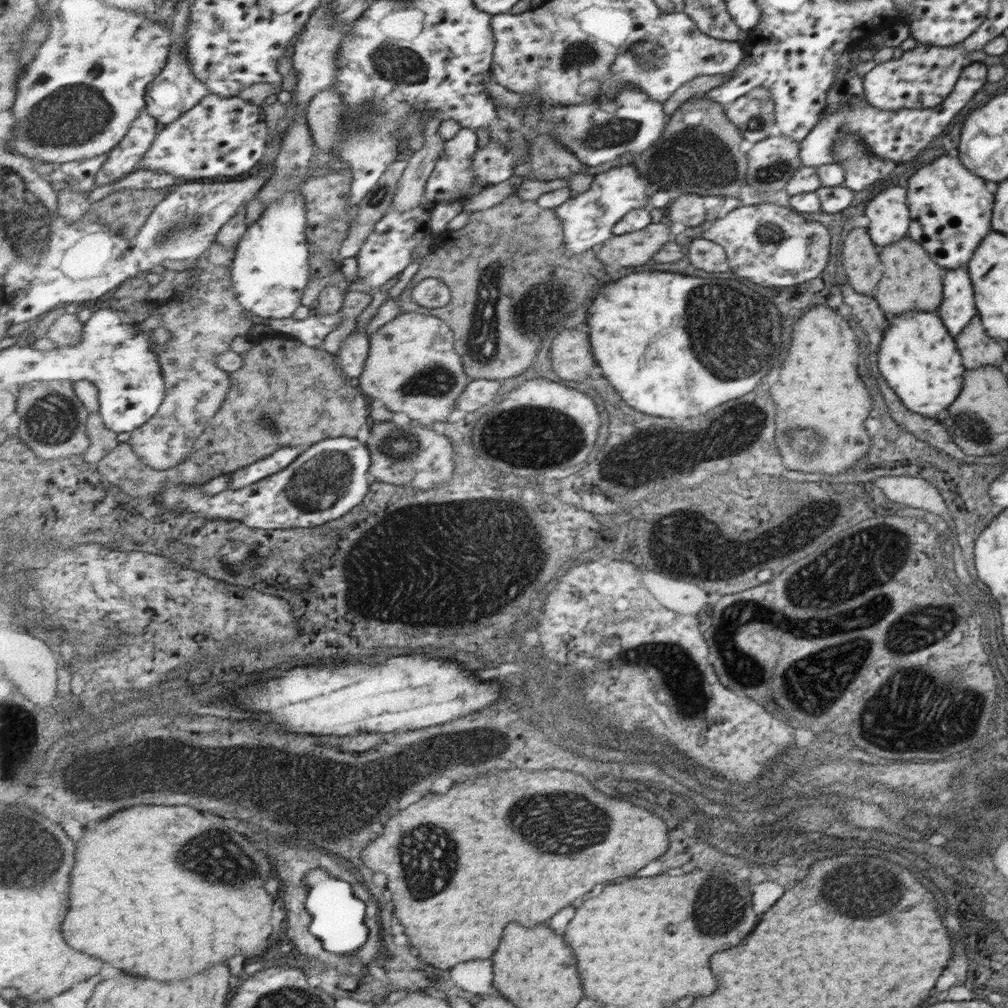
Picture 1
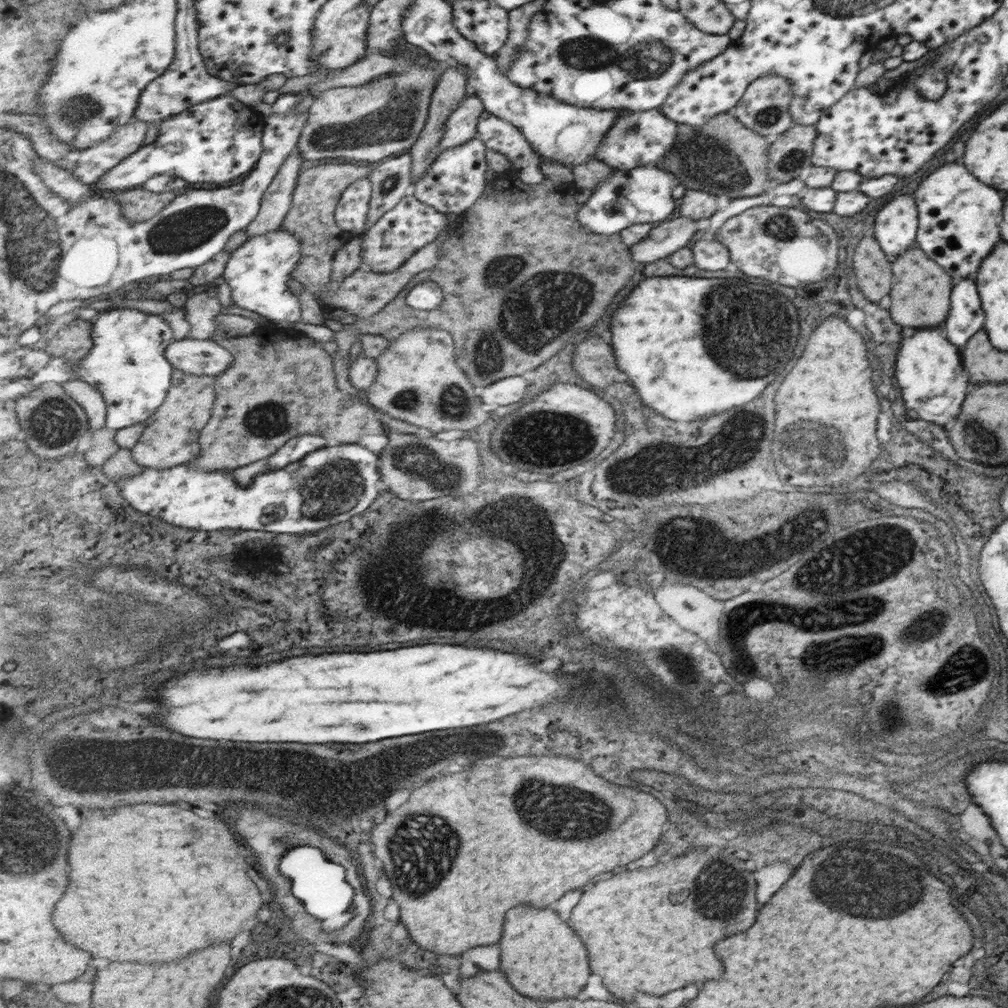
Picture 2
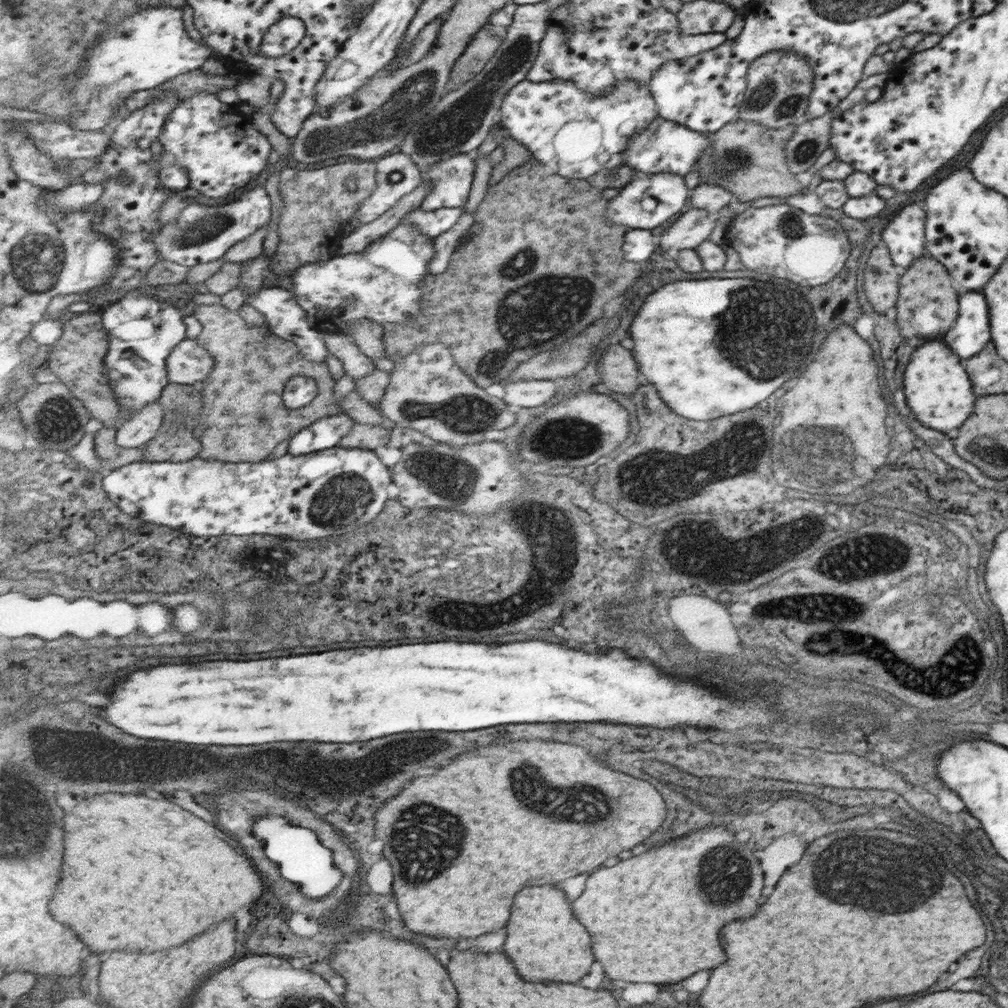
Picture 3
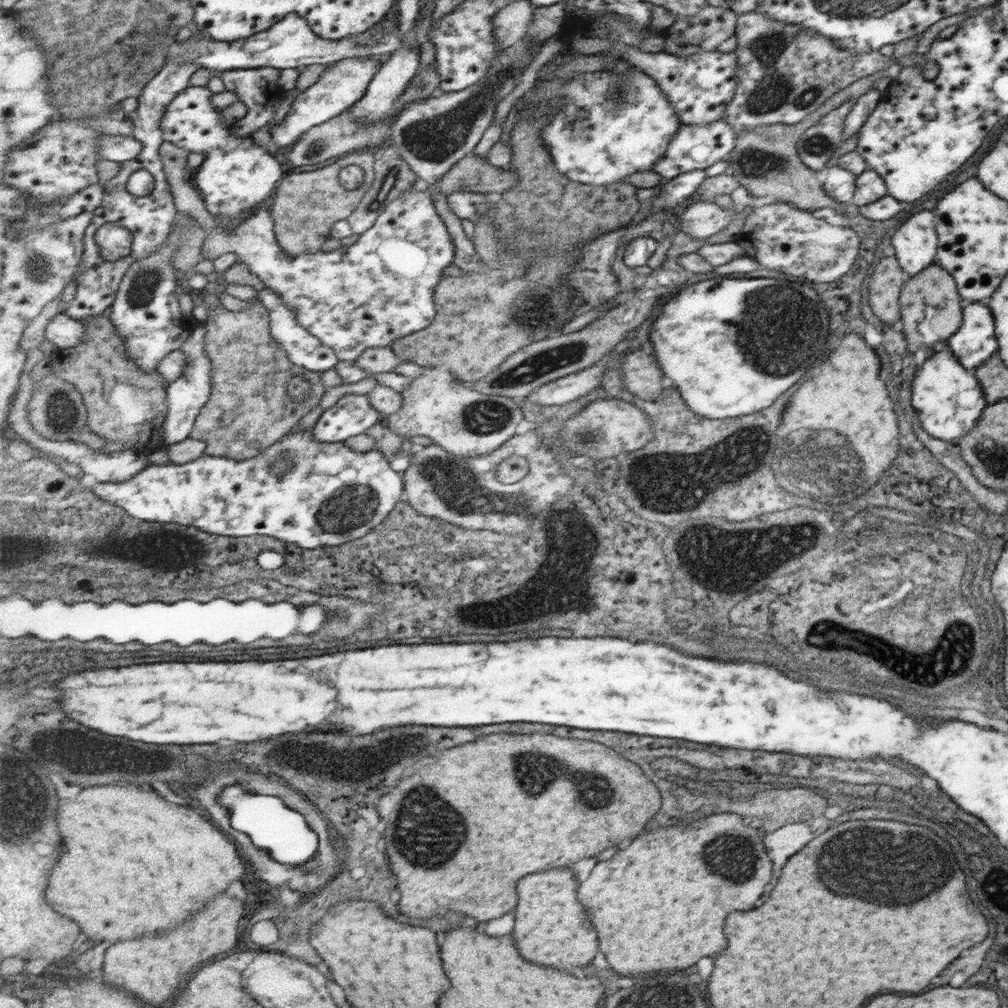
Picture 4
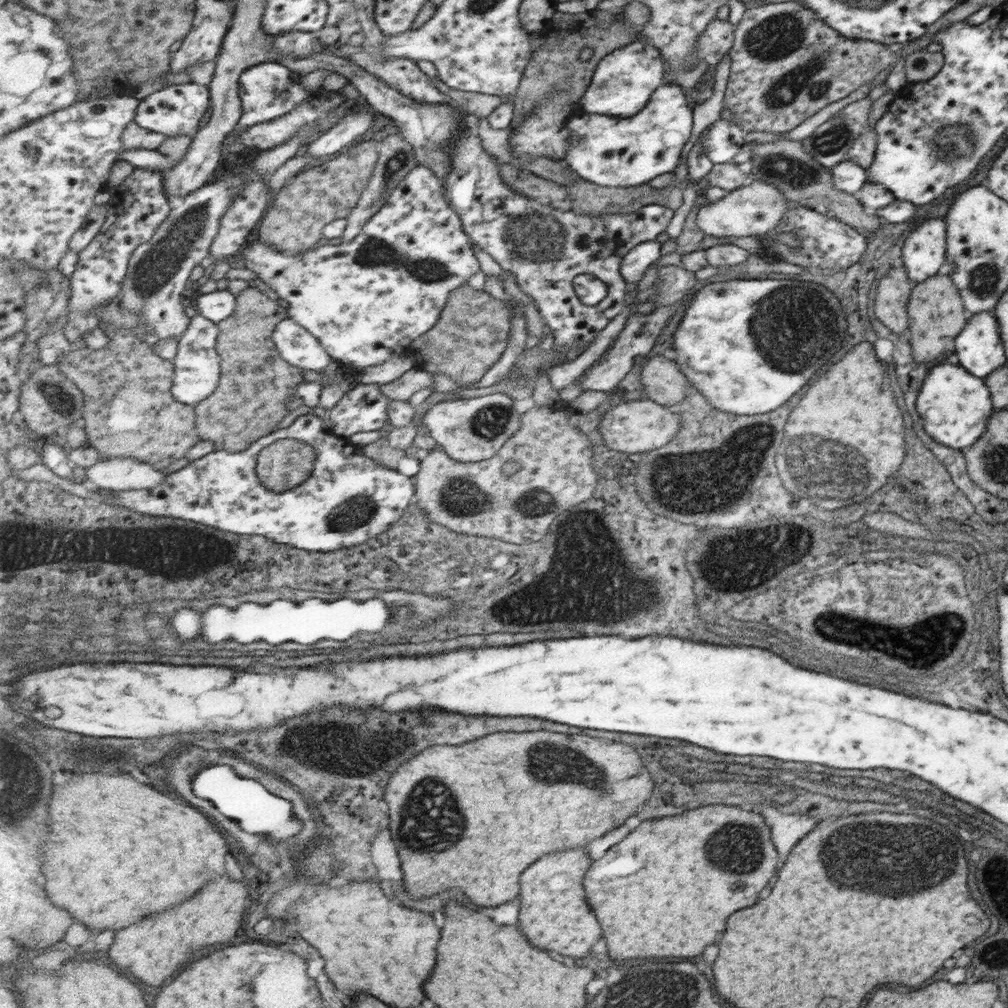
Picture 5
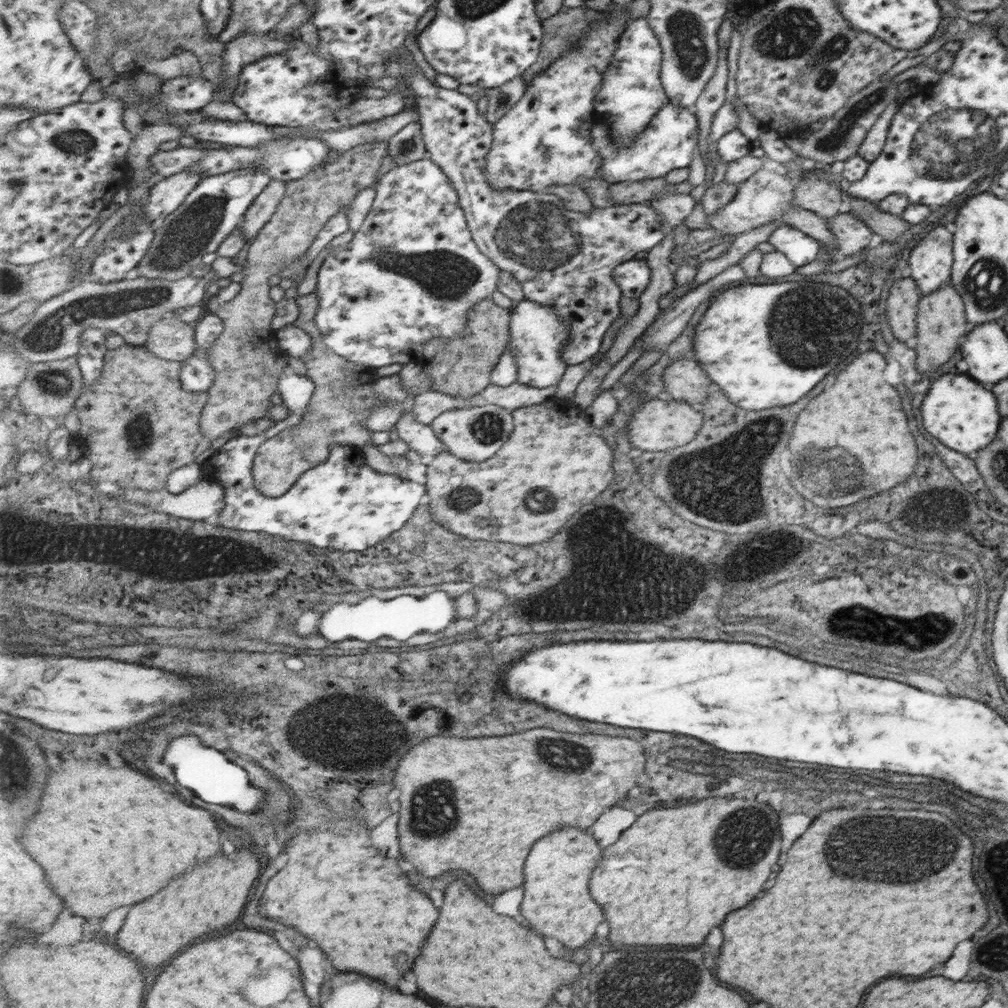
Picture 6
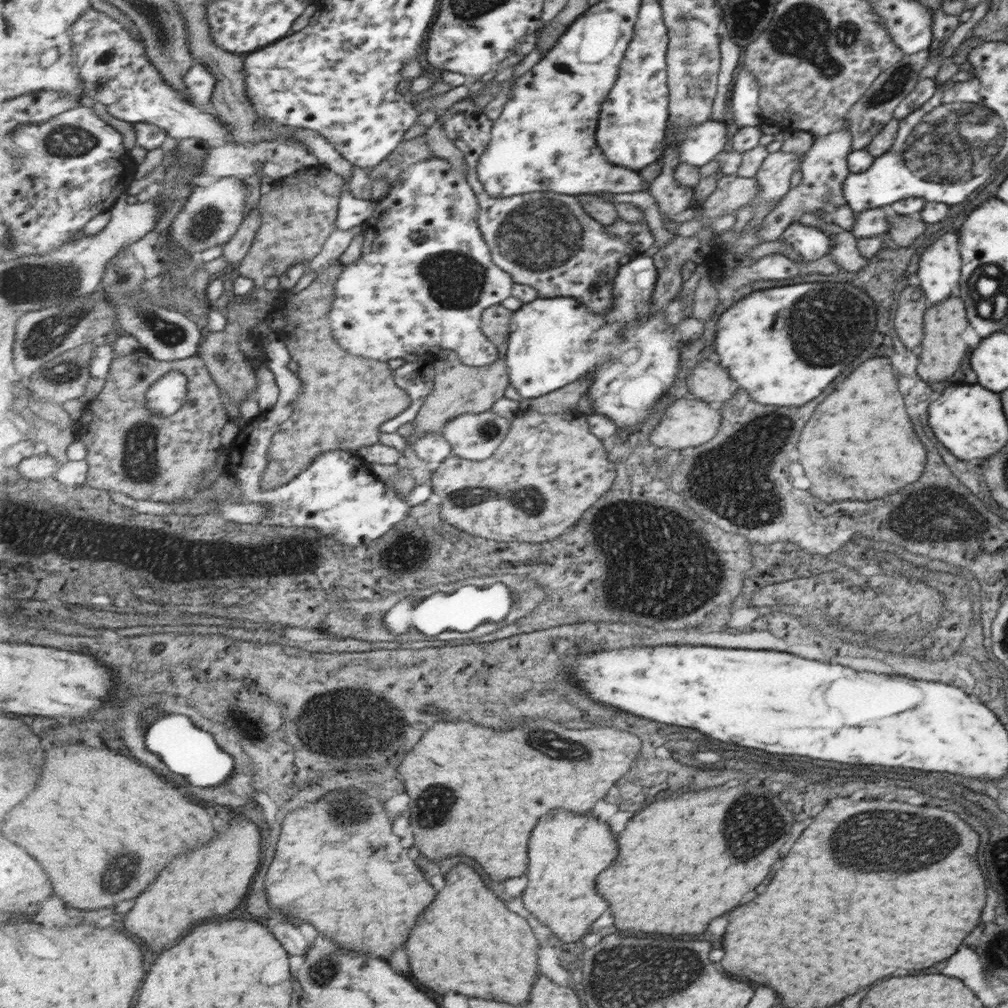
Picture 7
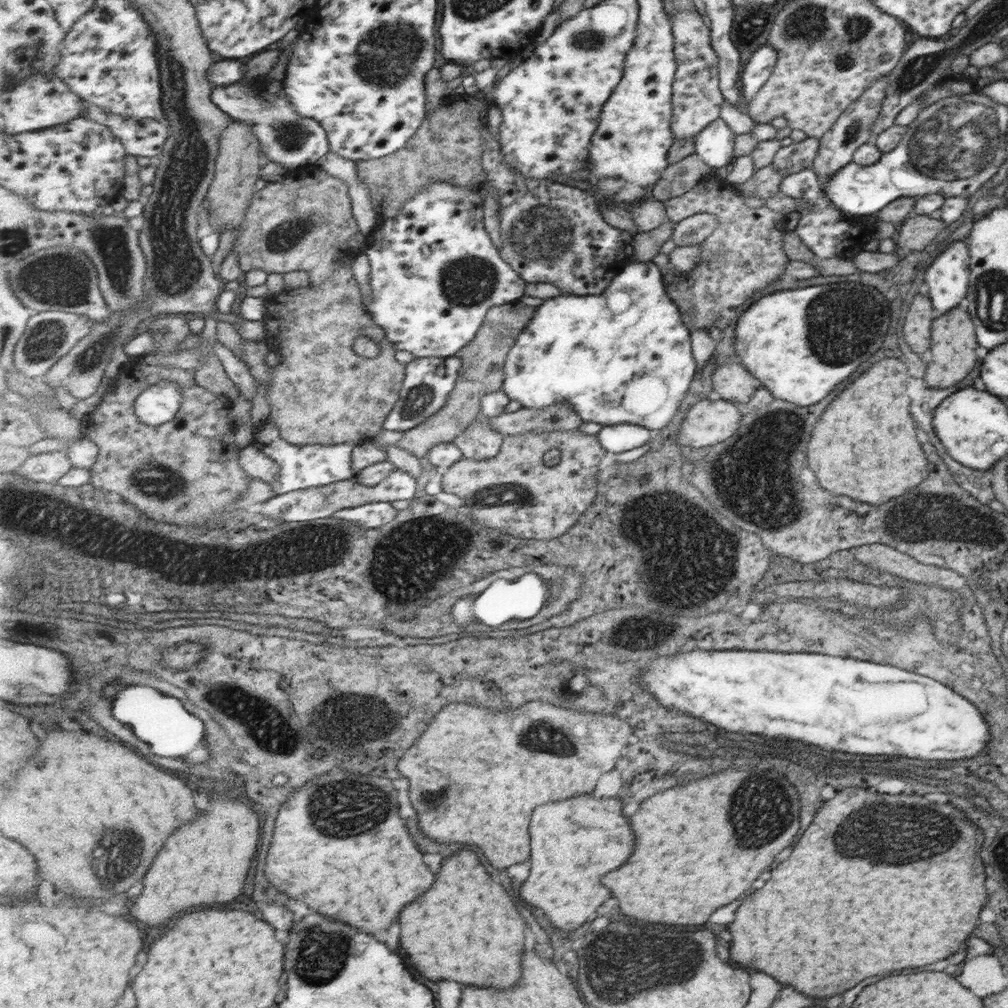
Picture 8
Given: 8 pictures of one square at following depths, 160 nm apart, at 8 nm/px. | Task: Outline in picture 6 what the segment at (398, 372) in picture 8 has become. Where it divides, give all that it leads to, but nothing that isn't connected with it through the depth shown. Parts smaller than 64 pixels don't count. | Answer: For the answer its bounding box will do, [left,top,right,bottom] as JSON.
[254,292,386,497]

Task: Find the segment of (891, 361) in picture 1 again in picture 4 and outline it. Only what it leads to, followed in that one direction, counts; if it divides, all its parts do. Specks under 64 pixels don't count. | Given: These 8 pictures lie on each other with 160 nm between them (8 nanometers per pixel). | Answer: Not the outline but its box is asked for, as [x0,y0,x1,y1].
[911,302,997,443]

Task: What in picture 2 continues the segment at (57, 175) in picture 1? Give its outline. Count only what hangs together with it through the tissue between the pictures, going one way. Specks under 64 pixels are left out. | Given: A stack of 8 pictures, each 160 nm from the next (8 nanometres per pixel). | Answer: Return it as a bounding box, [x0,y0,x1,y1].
[74,120,150,185]

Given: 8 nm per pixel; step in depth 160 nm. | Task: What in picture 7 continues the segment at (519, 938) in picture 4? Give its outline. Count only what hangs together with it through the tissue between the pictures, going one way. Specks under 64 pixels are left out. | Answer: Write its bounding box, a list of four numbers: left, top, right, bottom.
[523,811,619,946]

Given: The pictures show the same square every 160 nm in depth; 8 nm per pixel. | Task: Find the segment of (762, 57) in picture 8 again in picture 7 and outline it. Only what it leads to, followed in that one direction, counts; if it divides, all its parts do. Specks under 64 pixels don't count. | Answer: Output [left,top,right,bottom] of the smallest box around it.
[729,68,763,128]

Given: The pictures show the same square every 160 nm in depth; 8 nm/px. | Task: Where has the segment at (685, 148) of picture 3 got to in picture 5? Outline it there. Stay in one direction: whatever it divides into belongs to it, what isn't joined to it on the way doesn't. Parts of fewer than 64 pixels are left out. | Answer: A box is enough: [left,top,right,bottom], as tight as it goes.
[702,119,748,164]

